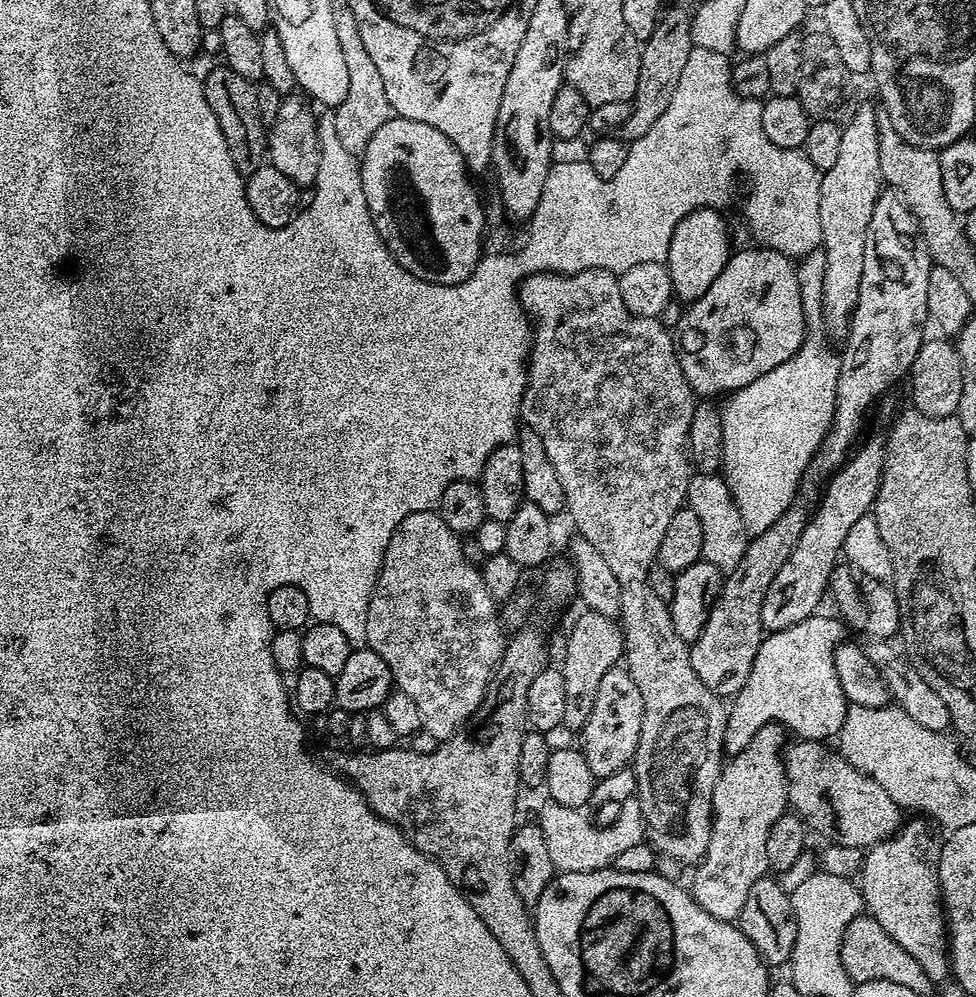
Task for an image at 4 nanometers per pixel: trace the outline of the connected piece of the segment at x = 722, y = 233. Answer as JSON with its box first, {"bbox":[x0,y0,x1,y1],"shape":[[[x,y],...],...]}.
{"bbox":[666,208,730,302],"shape":[[[695,208],[690,214],[686,214],[686,218],[682,218],[682,222],[678,222],[678,226],[674,226],[666,265],[677,301],[691,302],[702,298],[710,282],[714,282],[714,278],[722,274],[730,255],[730,247],[728,248],[728,228],[720,216],[723,215],[714,208]]]}

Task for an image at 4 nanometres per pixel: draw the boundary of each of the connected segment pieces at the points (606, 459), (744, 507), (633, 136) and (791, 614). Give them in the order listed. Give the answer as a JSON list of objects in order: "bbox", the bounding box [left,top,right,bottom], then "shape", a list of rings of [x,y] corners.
[{"bbox":[518,268,727,866],"shape":[[[591,268],[581,272],[533,272],[531,276],[524,277],[520,282],[518,295],[520,304],[528,313],[534,325],[534,335],[528,353],[528,381],[520,402],[520,420],[538,438],[542,438],[542,446],[546,446],[546,458],[550,458],[550,466],[554,466],[558,473],[558,482],[562,482],[562,494],[567,515],[572,515],[576,523],[579,539],[590,542],[590,546],[610,566],[616,579],[616,595],[620,597],[620,615],[618,623],[624,629],[624,656],[630,678],[634,678],[634,686],[642,694],[642,734],[638,738],[638,750],[634,761],[636,773],[635,799],[642,806],[642,818],[647,843],[659,855],[674,858],[682,866],[695,866],[706,854],[712,833],[712,795],[714,786],[718,782],[722,771],[722,763],[726,755],[723,748],[723,734],[727,728],[726,704],[721,697],[715,696],[694,674],[694,666],[688,657],[689,645],[678,634],[672,625],[672,613],[669,605],[648,585],[648,571],[657,563],[658,546],[662,542],[662,534],[666,534],[666,526],[674,519],[674,514],[685,507],[688,499],[688,482],[690,479],[690,457],[686,451],[688,447],[688,431],[690,418],[694,418],[694,410],[698,403],[691,386],[686,382],[686,374],[682,374],[680,360],[676,356],[674,336],[669,329],[660,324],[659,319],[650,317],[636,317],[626,310],[622,296],[619,293],[617,273],[608,272],[605,268]]]},{"bbox":[722,251,840,537],"shape":[[[824,251],[807,252],[796,264],[796,273],[804,315],[802,346],[782,366],[774,366],[750,386],[742,386],[722,404],[722,475],[749,537],[770,530],[780,515],[793,507],[796,487],[809,471],[836,409],[840,356],[828,349],[830,336],[824,326]]]},{"bbox":[615,8,694,142],"shape":[[[672,8],[663,13],[656,22],[656,29],[649,40],[643,41],[640,50],[640,65],[638,66],[638,86],[636,95],[632,97],[632,113],[629,120],[623,122],[615,130],[618,140],[631,142],[647,134],[650,126],[658,122],[658,118],[666,106],[670,106],[670,98],[674,98],[674,90],[678,87],[678,78],[682,78],[682,66],[686,66],[686,58],[690,58],[690,50],[694,47],[692,42],[693,9]]]},{"bbox":[762,440,885,633],"shape":[[[866,440],[849,455],[844,465],[827,477],[825,484],[828,485],[824,488],[824,497],[816,513],[807,517],[794,550],[790,550],[790,558],[786,558],[786,562],[782,562],[782,570],[774,574],[774,582],[770,582],[766,598],[762,598],[762,626],[765,633],[786,630],[821,607],[820,599],[823,596],[825,599],[828,592],[828,579],[841,559],[846,534],[850,534],[858,518],[873,511],[880,489],[880,475],[884,469],[885,441]]]}]

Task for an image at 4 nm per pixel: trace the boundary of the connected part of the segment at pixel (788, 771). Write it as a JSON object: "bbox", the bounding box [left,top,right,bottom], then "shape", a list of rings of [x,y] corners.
{"bbox":[783,739,902,850],"shape":[[[801,739],[794,743],[789,743],[783,753],[788,802],[791,811],[813,833],[825,836],[828,844],[867,850],[888,840],[900,829],[902,810],[874,778],[866,778],[866,774],[854,770],[835,747],[827,748],[830,747],[827,743]]]}

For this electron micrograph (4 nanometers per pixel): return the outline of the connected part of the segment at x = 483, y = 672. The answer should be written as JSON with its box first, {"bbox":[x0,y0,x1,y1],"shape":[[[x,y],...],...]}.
{"bbox":[366,510,506,741],"shape":[[[433,510],[431,512],[410,514],[396,527],[390,542],[386,546],[384,557],[380,563],[380,576],[376,580],[376,585],[370,598],[368,613],[366,614],[367,647],[372,648],[374,654],[378,654],[378,658],[382,658],[382,662],[386,662],[386,666],[390,666],[390,674],[395,687],[399,691],[410,694],[410,699],[414,701],[414,706],[418,706],[421,729],[429,731],[438,741],[447,740],[449,736],[453,736],[457,732],[458,726],[463,725],[476,713],[484,697],[484,691],[488,689],[488,680],[496,673],[496,667],[502,658],[506,643],[506,632],[504,636],[499,622],[496,621],[497,601],[493,600],[492,595],[486,590],[481,569],[477,565],[468,562],[463,556],[461,543],[461,537],[446,526],[446,522],[441,518],[439,511]]]}

